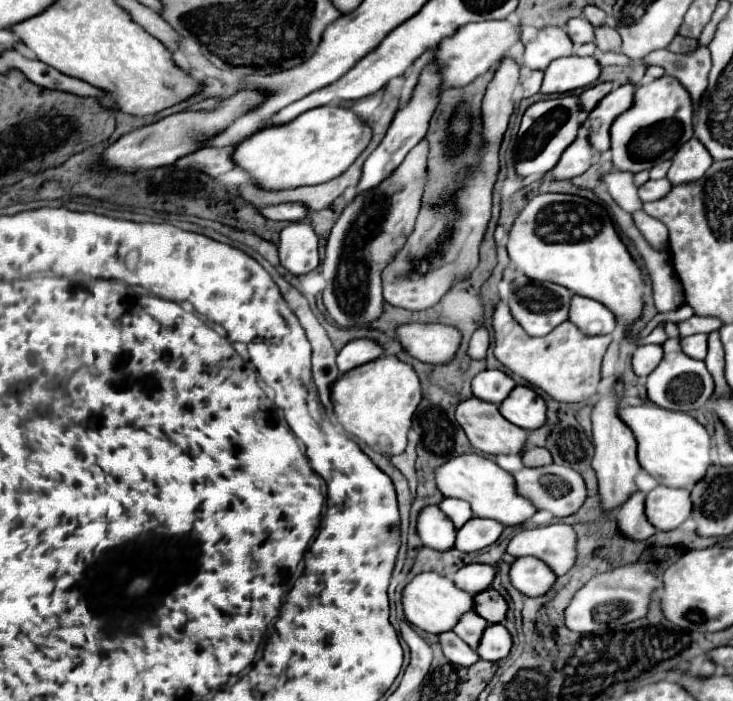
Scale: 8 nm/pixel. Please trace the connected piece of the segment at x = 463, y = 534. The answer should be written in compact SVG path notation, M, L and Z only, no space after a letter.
M470 518L456 532L456 548L464 552L476 552L494 544L500 534L502 534L500 522L484 520L484 518Z

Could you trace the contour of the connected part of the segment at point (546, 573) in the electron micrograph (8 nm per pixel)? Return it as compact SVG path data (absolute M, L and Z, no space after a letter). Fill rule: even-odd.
M516 558L510 566L510 582L516 590L520 590L524 596L544 596L550 588L556 576L544 562L538 562L538 558Z

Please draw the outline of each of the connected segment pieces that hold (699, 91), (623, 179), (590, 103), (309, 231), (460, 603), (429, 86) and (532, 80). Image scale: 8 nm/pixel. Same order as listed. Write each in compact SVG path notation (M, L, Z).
M698 46L692 54L672 54L670 50L656 50L644 58L644 62L638 62L644 66L662 66L666 74L680 80L680 84L688 90L694 104L700 102L706 86L708 86L708 72L712 66L710 50L706 46Z
M612 170L608 174L604 174L600 178L606 184L608 194L612 196L612 200L624 210L624 212L636 212L640 210L642 202L638 198L638 188L634 186L634 176L628 172L620 172L620 170Z
M598 82L596 86L592 86L592 88L588 88L584 94L580 94L580 102L582 102L584 110L586 110L586 112L594 110L594 106L596 106L612 88L614 88L612 82Z
M292 222L280 232L278 252L282 266L294 276L308 274L318 268L318 234L308 222Z
M424 572L412 578L410 584L406 584L406 588L402 590L402 610L404 610L404 618L424 630L424 632L434 632L434 634L442 634L454 628L454 624L460 620L460 614L464 614L464 610L472 610L472 594L468 596L468 592L462 592L456 588L456 584L452 580L444 580L438 574L432 572Z
M428 64L422 70L422 74L420 74L420 82L414 88L414 94L412 94L410 102L396 112L396 116L394 116L394 120L392 120L392 124L388 128L388 134L384 136L384 140L380 142L380 146L366 158L362 178L360 178L358 186L356 186L356 194L368 192L374 186L378 186L380 182L384 182L400 166L400 162L404 160L404 156L424 138L424 134L428 130L428 122L430 122L432 112L434 112L436 102L438 102L438 94L440 94L440 76L436 74L436 66Z
M534 70L534 72L532 72L532 74L522 82L524 98L534 96L534 94L540 90L540 82L542 82L542 72L540 72L540 70Z

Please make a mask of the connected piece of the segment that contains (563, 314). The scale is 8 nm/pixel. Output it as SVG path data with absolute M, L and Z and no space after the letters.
M518 276L512 282L512 290L510 290L510 296L508 296L508 306L510 306L512 316L516 318L516 322L526 330L526 334L546 336L558 324L568 320L568 310L570 310L572 296L574 294L564 286L558 286L558 284L552 284L552 282L534 282L534 280L528 280L526 276Z

